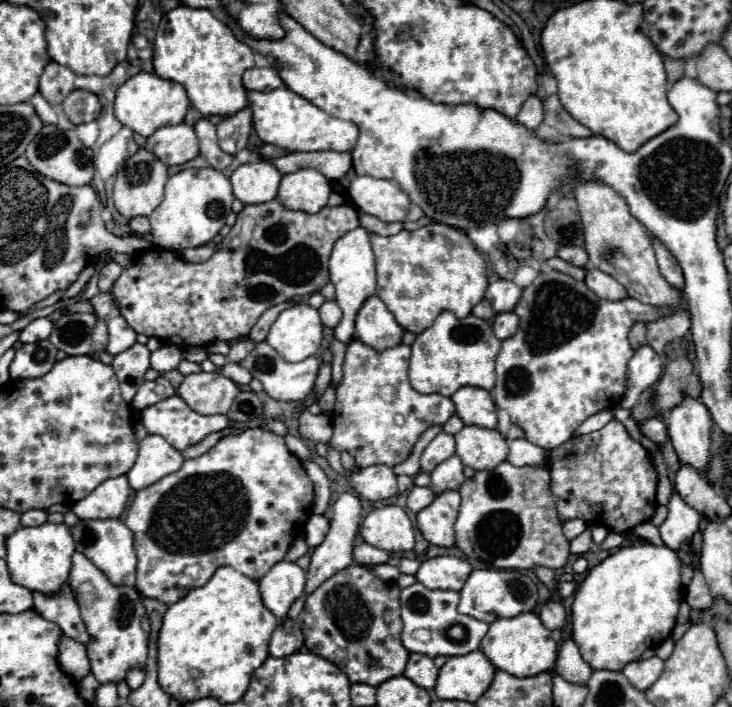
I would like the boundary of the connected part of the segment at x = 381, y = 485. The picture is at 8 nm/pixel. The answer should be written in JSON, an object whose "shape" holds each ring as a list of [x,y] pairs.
{"shape":[[[371,465],[355,473],[351,479],[351,487],[369,501],[381,501],[397,495],[397,477],[387,465]]]}

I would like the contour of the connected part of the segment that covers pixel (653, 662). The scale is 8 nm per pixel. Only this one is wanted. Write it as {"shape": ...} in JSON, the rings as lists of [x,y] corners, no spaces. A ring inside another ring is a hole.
{"shape":[[[651,657],[651,659],[643,659],[643,661],[633,661],[629,665],[625,665],[623,675],[629,679],[629,683],[639,689],[645,691],[647,687],[651,687],[659,675],[663,673],[663,659],[659,657]]]}

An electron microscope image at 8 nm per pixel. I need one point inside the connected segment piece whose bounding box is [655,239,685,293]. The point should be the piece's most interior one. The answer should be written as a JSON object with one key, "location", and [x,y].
{"location":[670,269]}

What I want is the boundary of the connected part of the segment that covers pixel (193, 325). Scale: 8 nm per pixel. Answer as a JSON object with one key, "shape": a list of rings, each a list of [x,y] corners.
{"shape":[[[277,199],[261,205],[245,205],[229,235],[223,237],[211,259],[203,263],[187,263],[173,251],[149,249],[121,271],[121,277],[117,279],[117,285],[113,285],[111,293],[127,323],[137,333],[145,333],[147,337],[157,337],[163,343],[177,345],[179,349],[205,347],[213,341],[237,341],[249,335],[251,327],[265,309],[291,301],[293,297],[321,291],[325,283],[329,283],[327,261],[335,241],[355,227],[359,227],[359,215],[351,205],[323,207],[313,215],[285,209]]]}

